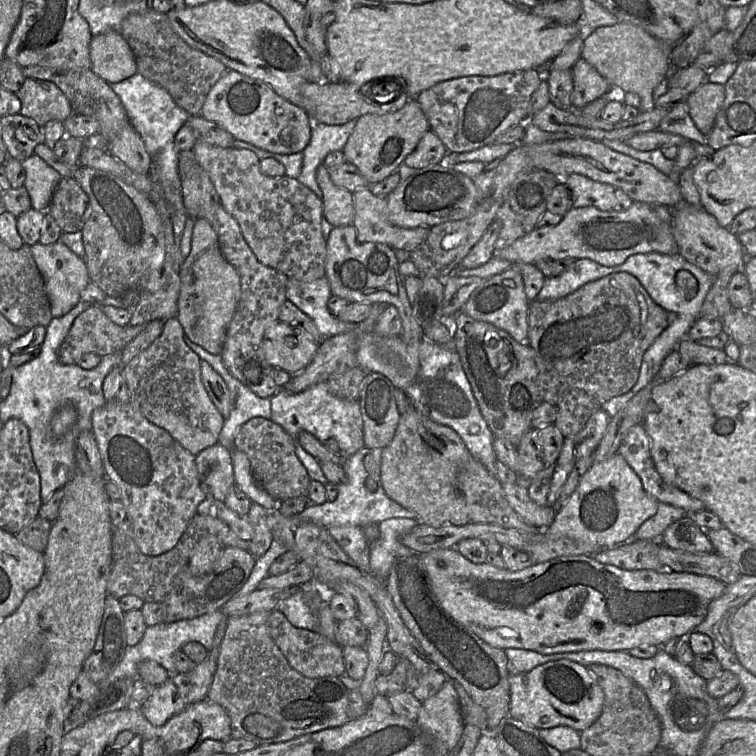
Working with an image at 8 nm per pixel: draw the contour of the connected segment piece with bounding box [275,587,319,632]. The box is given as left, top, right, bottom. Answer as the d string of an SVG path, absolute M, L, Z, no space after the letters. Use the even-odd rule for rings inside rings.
M296 587L288 598L278 602L275 609L281 611L293 626L318 632L318 617L305 601L301 588Z

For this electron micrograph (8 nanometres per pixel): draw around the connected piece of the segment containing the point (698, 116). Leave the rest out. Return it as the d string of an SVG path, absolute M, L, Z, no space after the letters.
M708 80L685 99L688 112L704 137L712 130L717 113L722 107L724 99L724 85L712 83Z

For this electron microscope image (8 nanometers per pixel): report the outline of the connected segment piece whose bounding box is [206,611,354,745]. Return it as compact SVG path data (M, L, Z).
M259 611L244 616L228 617L227 620L226 632L222 640L219 656L217 659L217 670L206 699L208 701L219 704L228 713L231 719L231 738L252 740L258 745L286 742L301 735L311 734L321 730L342 726L350 720L354 719L349 712L349 690L340 680L340 677L326 676L319 678L309 678L295 670L289 664L287 658L285 657L285 655L271 636L269 627L269 617L270 612Z

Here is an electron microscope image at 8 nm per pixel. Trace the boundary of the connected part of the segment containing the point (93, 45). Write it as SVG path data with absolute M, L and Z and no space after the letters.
M120 31L93 36L90 42L92 71L107 83L117 83L138 72L135 56Z

